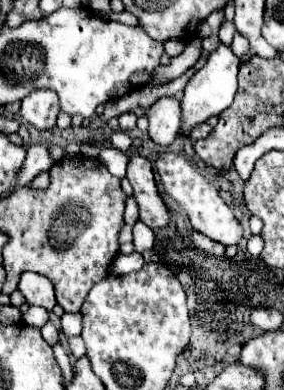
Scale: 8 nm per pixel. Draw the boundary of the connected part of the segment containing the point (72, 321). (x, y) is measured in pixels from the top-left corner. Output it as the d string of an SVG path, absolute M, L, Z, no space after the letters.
M65 313L61 317L61 331L67 335L67 337L77 337L81 335L81 313Z

